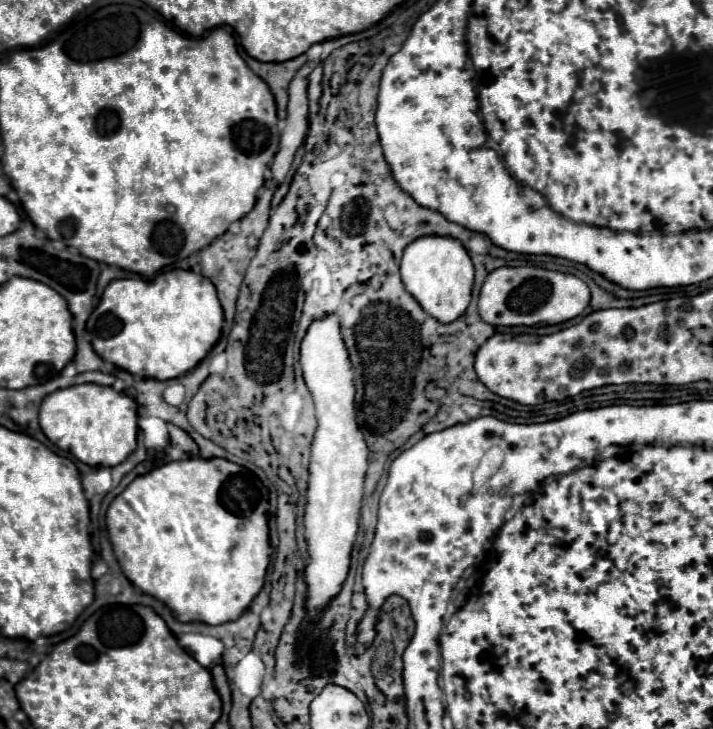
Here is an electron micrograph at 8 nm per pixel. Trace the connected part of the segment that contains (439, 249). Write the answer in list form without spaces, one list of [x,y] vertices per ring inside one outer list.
[[[422,236],[406,246],[400,276],[406,292],[442,324],[454,322],[470,304],[470,292],[474,284],[474,266],[458,240],[446,236]]]

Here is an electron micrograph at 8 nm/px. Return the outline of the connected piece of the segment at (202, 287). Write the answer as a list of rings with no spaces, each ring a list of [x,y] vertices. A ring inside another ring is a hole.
[[[174,268],[152,278],[114,280],[88,318],[92,346],[114,366],[156,380],[172,380],[202,362],[222,330],[222,308],[214,284],[192,270]]]

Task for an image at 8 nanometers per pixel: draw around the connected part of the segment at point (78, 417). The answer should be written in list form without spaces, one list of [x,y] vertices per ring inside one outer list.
[[[80,384],[80,386],[56,390],[44,398],[44,402],[40,406],[40,428],[48,436],[50,442],[54,442],[64,452],[70,452],[80,462],[84,462],[88,466],[108,466],[110,468],[110,466],[124,462],[126,456],[136,450],[136,434],[138,434],[136,410],[138,410],[138,404],[130,396],[116,392],[112,386]]]

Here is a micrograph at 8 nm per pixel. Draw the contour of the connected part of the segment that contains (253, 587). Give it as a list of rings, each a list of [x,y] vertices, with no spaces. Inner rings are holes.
[[[190,458],[190,460],[178,460],[178,462],[168,462],[144,476],[138,476],[120,496],[114,498],[114,502],[108,508],[106,514],[106,524],[108,524],[108,534],[110,534],[110,542],[114,546],[114,554],[122,566],[122,572],[126,574],[126,578],[138,586],[142,592],[166,602],[170,606],[170,610],[174,610],[174,616],[180,622],[204,622],[204,624],[224,624],[224,622],[232,622],[238,620],[242,616],[242,612],[248,608],[248,604],[254,600],[254,596],[260,592],[262,584],[264,584],[264,576],[266,576],[266,568],[273,552],[269,540],[269,528],[267,512],[269,510],[268,490],[262,486],[262,482],[256,478],[256,494],[248,494],[250,492],[250,478],[252,476],[216,476],[216,472],[208,472],[208,460],[204,458]],[[246,478],[246,494],[242,494],[244,490],[238,486],[242,480]]]

